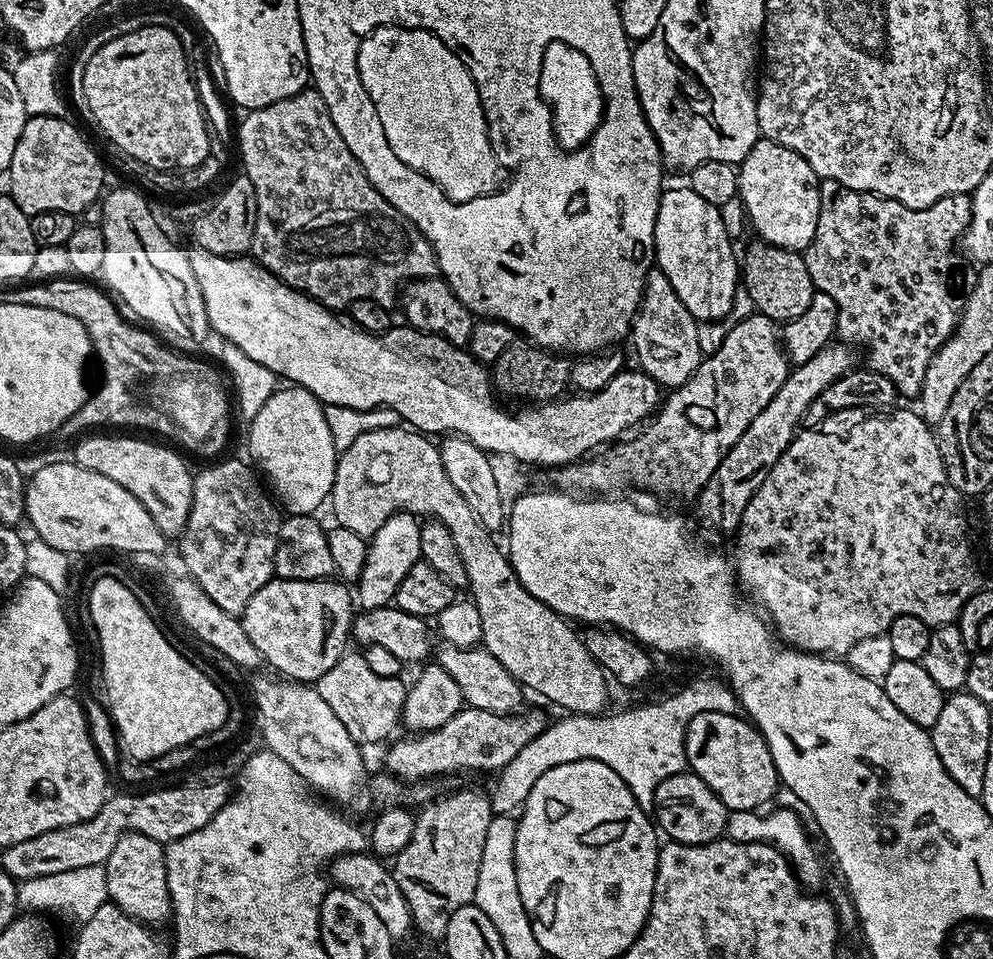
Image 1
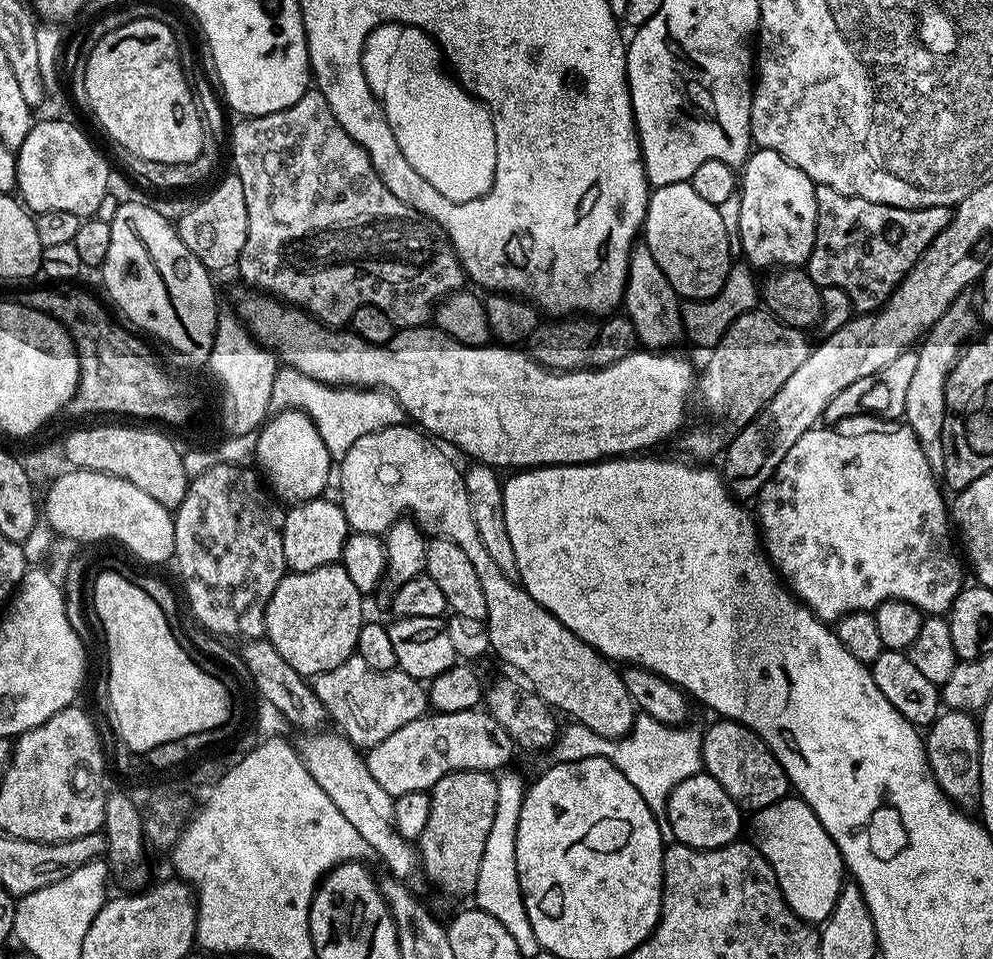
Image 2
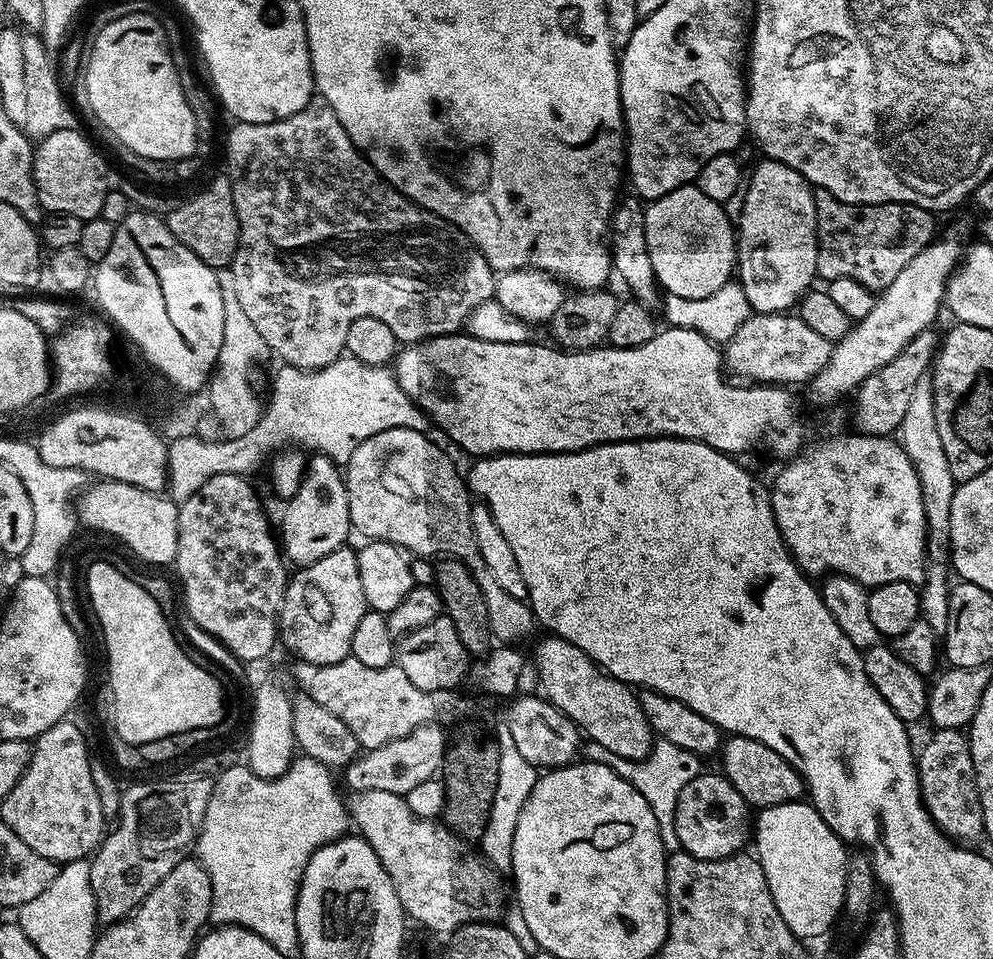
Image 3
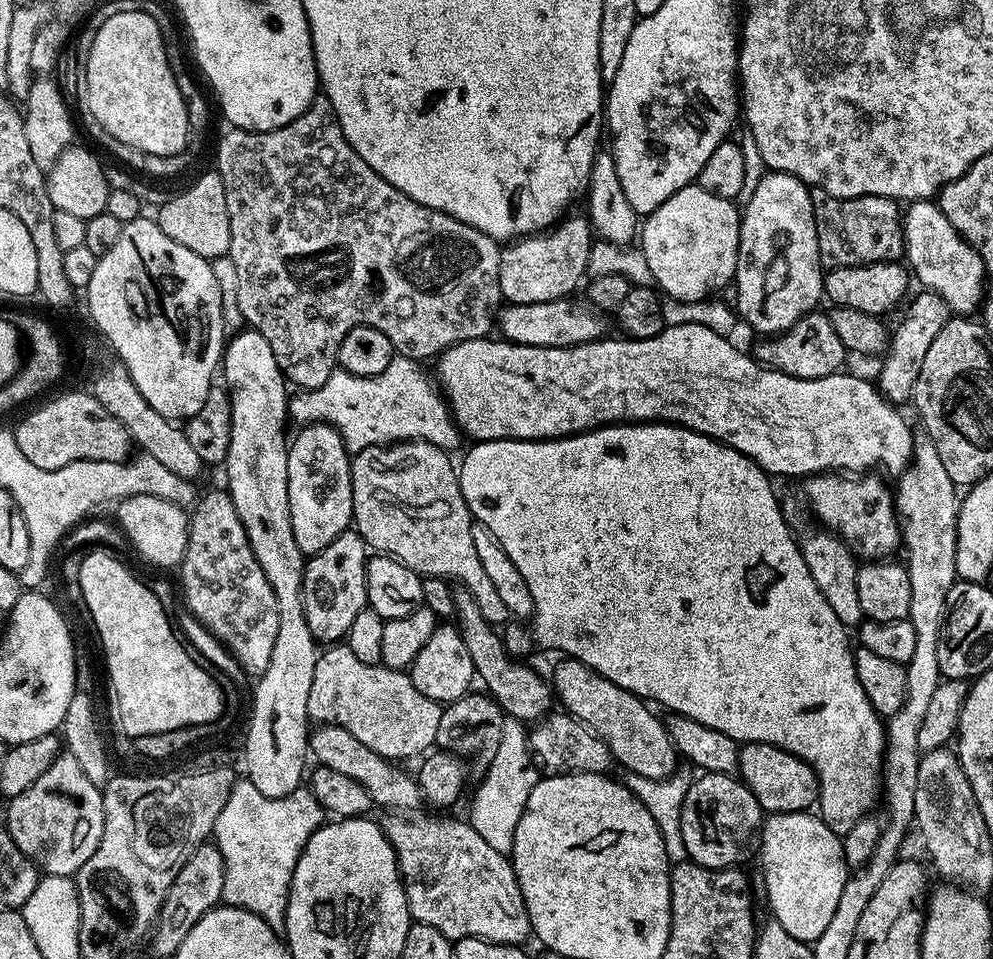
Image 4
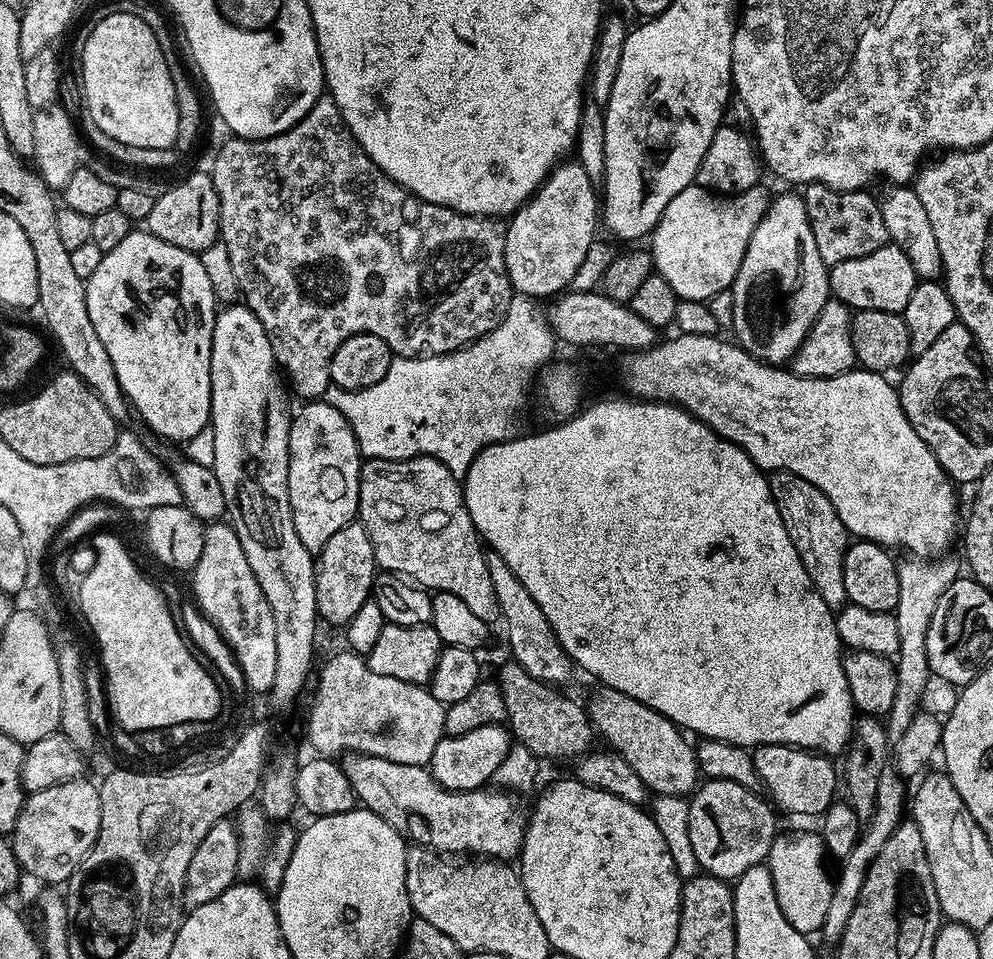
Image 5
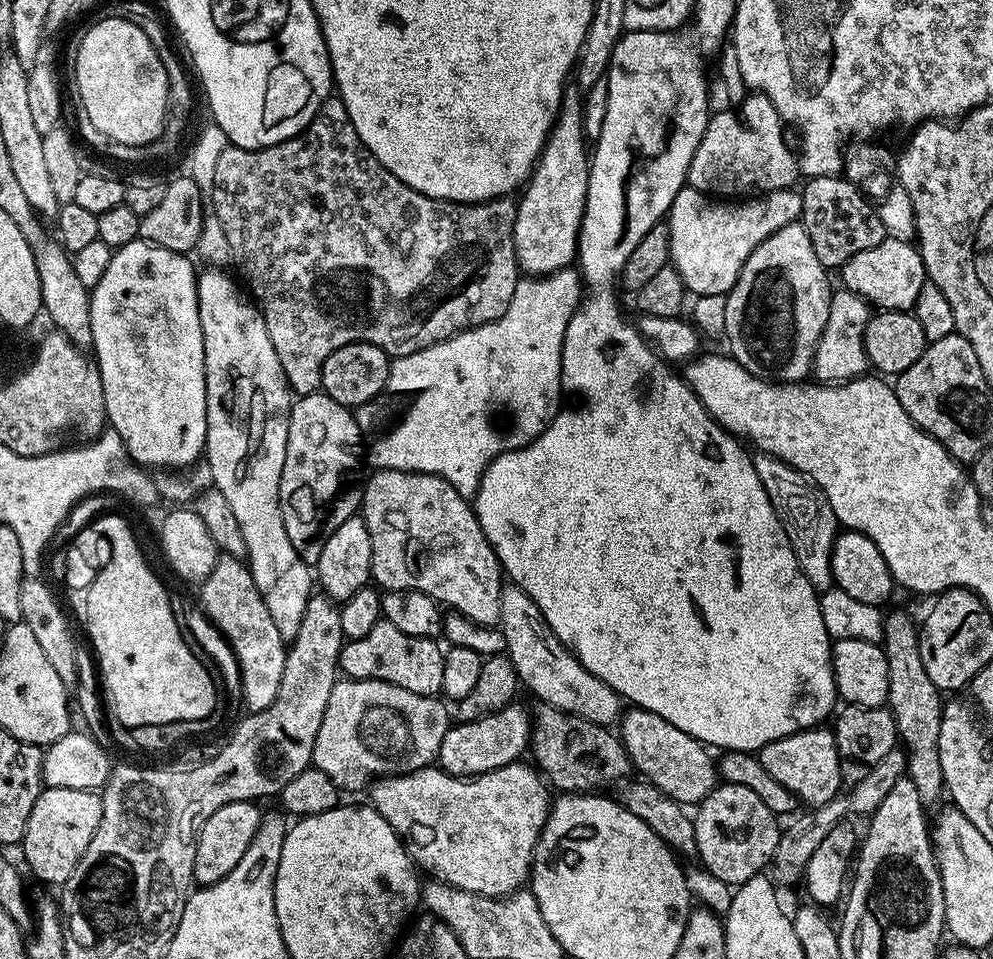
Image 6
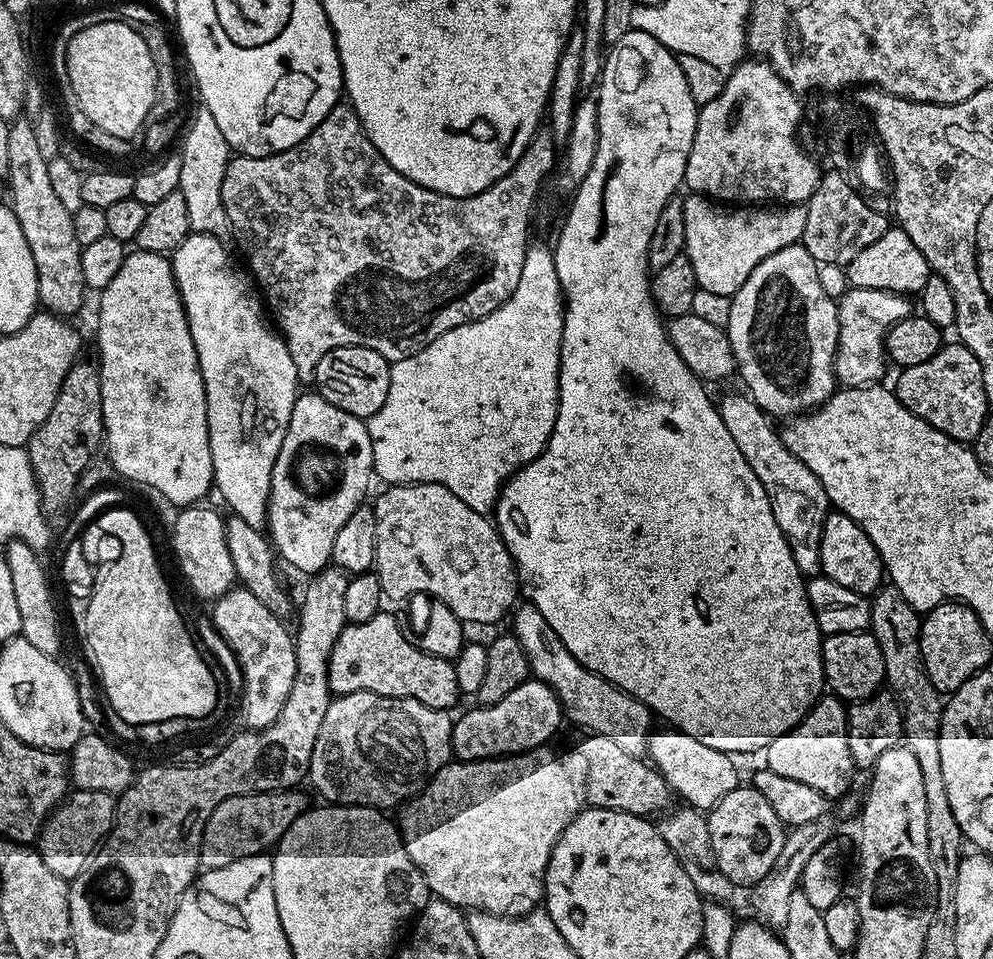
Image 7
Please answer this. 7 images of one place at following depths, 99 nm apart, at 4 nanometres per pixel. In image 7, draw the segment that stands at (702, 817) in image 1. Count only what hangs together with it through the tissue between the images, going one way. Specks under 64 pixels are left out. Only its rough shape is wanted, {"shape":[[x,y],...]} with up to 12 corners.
{"shape":[[753,786],[710,809],[710,846],[733,886],[770,874],[786,827]]}

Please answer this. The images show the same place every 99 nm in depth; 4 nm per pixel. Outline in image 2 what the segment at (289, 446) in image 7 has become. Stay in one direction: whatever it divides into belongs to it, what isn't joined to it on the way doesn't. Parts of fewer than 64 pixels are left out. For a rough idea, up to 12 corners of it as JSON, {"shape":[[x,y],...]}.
{"shape":[[317,498],[284,514],[284,563],[309,572],[343,557],[344,509]]}

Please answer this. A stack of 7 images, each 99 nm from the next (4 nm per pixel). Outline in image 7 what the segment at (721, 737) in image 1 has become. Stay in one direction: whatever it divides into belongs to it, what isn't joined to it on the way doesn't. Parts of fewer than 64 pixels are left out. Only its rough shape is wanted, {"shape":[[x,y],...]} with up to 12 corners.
{"shape":[[821,695],[768,743],[767,769],[827,798],[854,773],[848,709]]}

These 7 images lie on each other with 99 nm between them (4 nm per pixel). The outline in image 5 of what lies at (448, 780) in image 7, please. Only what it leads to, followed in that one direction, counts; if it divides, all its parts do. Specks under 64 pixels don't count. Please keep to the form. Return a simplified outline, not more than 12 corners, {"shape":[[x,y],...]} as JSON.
{"shape":[[344,752],[357,801],[437,854],[519,857],[511,791],[451,792],[427,767]]}

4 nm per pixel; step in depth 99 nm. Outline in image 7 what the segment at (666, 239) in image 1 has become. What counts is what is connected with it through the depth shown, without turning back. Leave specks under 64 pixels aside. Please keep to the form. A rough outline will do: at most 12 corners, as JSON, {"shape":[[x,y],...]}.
{"shape":[[683,197],[701,289],[731,298],[803,241],[804,204]]}

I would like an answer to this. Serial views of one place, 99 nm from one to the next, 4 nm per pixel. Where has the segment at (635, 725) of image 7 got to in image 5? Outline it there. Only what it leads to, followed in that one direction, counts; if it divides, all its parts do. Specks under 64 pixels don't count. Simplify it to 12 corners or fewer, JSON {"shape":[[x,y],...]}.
{"shape":[[486,555],[511,659],[544,684],[574,673],[546,614]]}

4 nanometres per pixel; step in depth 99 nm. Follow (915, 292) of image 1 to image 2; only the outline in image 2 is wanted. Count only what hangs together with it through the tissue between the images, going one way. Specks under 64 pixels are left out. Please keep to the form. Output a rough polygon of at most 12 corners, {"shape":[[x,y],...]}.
{"shape":[[816,185],[806,265],[857,313],[884,305],[953,209]]}

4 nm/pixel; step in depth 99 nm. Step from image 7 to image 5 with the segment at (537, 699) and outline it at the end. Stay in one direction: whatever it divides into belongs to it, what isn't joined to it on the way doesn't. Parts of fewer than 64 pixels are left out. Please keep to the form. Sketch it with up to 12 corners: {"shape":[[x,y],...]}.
{"shape":[[504,724],[445,735],[426,767],[446,790],[495,777],[514,737]]}

